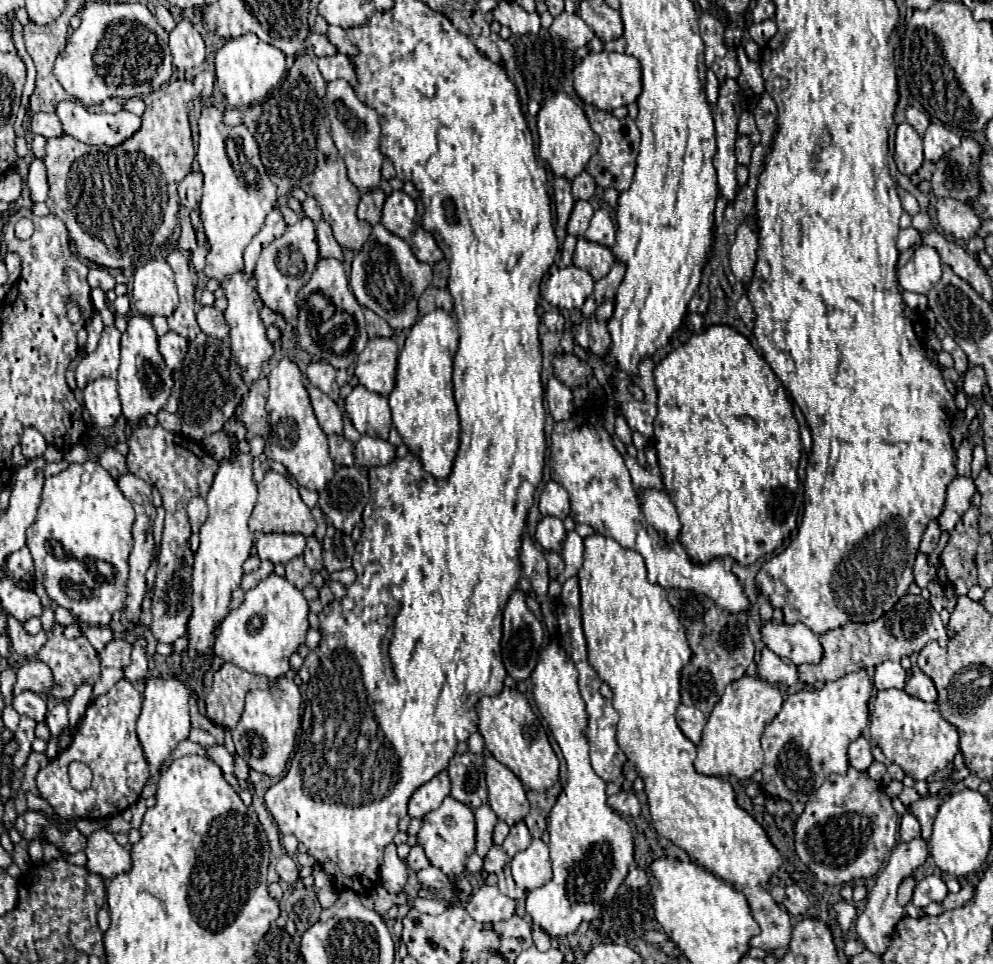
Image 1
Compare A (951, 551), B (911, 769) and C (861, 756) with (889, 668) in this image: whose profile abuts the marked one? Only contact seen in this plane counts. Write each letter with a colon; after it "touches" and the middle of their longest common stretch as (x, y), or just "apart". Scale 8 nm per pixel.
A: apart
B: touches (891, 687)
C: apart

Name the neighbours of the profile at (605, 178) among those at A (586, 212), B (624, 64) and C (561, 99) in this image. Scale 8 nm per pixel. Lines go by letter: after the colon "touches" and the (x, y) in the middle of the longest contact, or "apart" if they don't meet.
A: apart
B: touches (601, 109)
C: touches (597, 137)

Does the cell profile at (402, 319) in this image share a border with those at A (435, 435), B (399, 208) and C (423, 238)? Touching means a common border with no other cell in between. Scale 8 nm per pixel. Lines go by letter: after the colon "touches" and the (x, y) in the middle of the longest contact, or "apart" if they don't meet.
A: touches (412, 325)
B: touches (393, 233)
C: touches (416, 257)

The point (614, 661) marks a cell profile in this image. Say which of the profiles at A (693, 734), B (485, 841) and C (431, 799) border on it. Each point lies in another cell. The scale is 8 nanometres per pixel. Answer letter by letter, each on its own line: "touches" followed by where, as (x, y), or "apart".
A: touches (681, 729)
B: apart
C: apart

